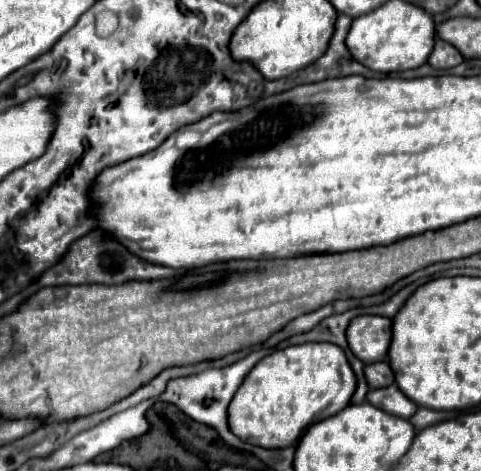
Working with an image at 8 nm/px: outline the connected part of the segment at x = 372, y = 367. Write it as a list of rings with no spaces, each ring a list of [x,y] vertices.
[[[374,362],[366,366],[366,380],[370,388],[386,388],[394,384],[394,372],[390,370],[388,362]]]

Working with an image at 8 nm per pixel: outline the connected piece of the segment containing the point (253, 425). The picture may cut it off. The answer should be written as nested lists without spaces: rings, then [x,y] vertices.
[[[300,344],[300,346],[288,346],[284,350],[278,350],[266,358],[262,358],[252,372],[246,376],[244,384],[236,392],[234,400],[230,402],[228,408],[228,422],[230,430],[244,442],[262,446],[262,448],[288,448],[296,446],[304,432],[320,422],[326,420],[340,410],[344,410],[354,394],[356,388],[356,376],[350,368],[350,362],[344,354],[344,350],[336,344]]]

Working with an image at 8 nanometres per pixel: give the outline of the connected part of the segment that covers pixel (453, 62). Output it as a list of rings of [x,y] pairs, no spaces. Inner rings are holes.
[[[440,38],[436,40],[436,46],[434,46],[434,50],[432,50],[430,58],[428,58],[428,64],[438,68],[438,70],[448,70],[448,68],[454,68],[454,66],[458,66],[462,62],[464,62],[462,54],[452,44],[448,44],[448,42],[440,40]]]

